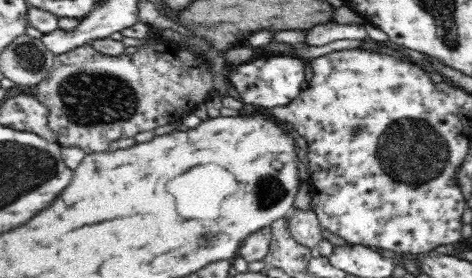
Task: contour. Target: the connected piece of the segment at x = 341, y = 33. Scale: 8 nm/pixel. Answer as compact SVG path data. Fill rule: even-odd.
M326 22L319 24L307 31L306 42L316 46L326 45L338 39L364 40L368 37L363 25L338 24L336 22Z

